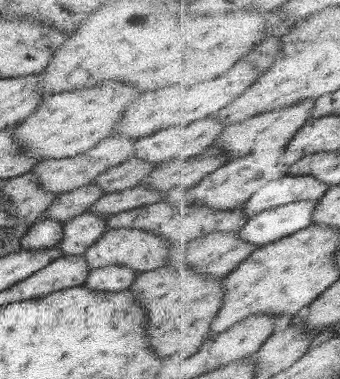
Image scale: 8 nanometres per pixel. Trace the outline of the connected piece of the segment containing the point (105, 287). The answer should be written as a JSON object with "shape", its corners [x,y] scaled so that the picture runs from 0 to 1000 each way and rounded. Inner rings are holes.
{"shape":[[[306,699],[265,712],[244,755],[285,768],[356,768],[379,763],[403,720],[368,702]]]}

